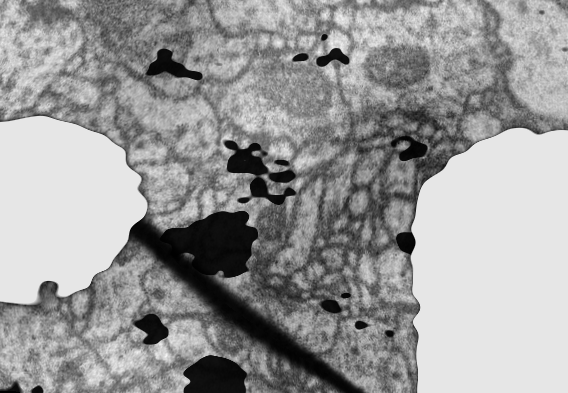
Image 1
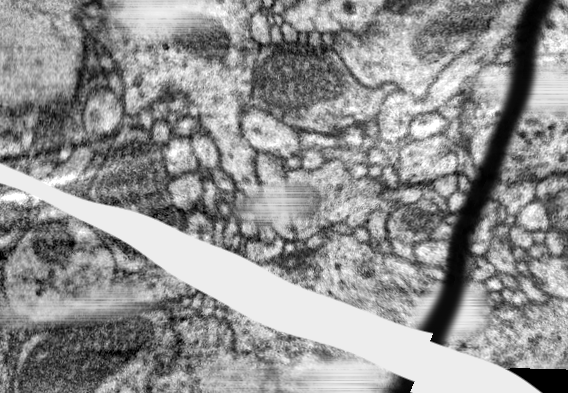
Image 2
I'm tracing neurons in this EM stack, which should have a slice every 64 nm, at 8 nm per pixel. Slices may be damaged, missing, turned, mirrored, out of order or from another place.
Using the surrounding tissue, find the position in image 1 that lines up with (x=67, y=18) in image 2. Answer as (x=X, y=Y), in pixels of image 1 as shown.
(x=516, y=63)

